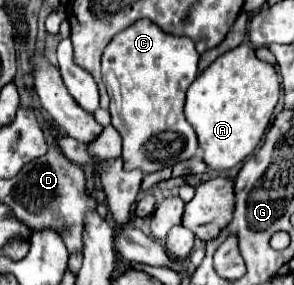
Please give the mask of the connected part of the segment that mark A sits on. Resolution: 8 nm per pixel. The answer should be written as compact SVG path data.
M250 43L220 55L188 87L184 115L194 127L204 163L214 171L226 171L242 163L264 137L278 103L278 77L272 65L254 55Z

